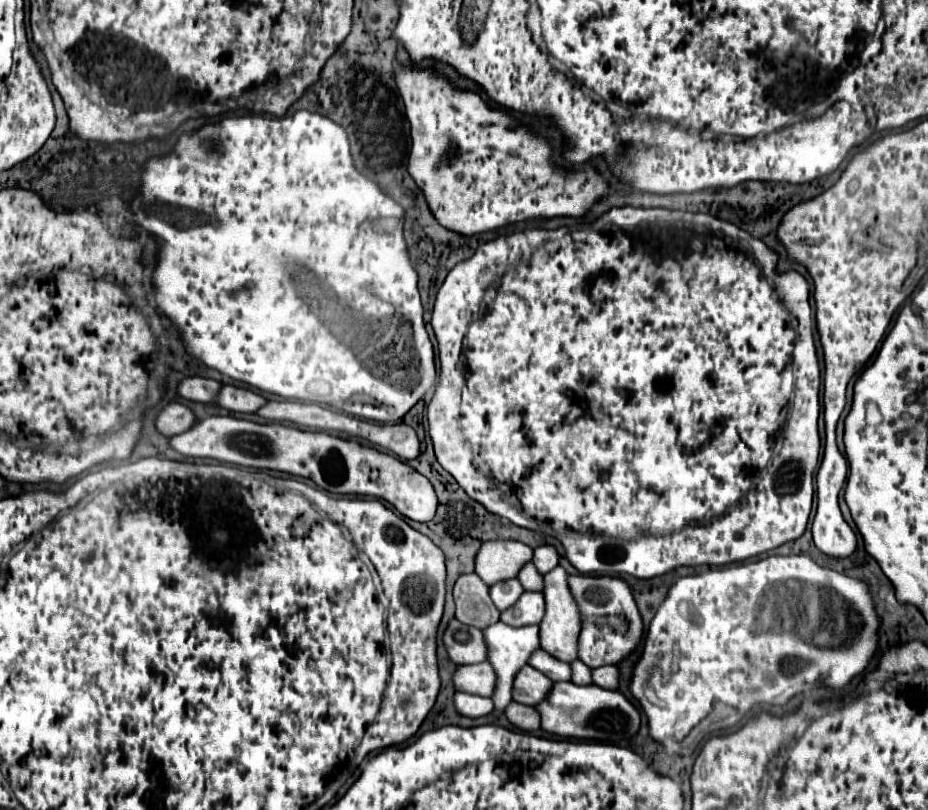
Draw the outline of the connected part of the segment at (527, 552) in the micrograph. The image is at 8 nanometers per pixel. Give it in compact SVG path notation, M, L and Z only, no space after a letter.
M485 541L475 555L475 573L485 585L517 577L519 569L531 561L533 549L519 541Z

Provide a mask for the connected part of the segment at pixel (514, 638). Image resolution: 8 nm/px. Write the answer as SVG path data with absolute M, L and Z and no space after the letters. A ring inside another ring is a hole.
M495 623L489 625L487 629L483 629L485 635L485 645L487 645L487 661L493 665L495 669L495 693L491 695L491 701L495 705L495 709L503 711L509 703L511 703L511 695L509 691L513 689L513 677L515 673L527 663L529 655L539 649L539 627L537 625L529 625L529 627L511 627L505 623Z

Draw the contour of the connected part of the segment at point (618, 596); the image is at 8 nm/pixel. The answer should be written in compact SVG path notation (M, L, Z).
M569 575L567 583L581 615L581 631L577 637L579 659L591 669L619 663L635 649L643 633L641 615L629 585L623 579L607 575Z

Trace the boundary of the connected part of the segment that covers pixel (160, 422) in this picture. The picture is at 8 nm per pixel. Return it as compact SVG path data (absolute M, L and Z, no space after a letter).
M169 403L167 407L163 407L157 413L155 427L165 437L171 437L171 435L177 435L177 433L183 433L185 429L189 429L193 425L193 421L195 421L195 417L185 405Z

